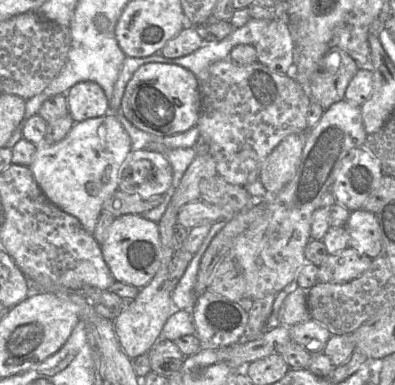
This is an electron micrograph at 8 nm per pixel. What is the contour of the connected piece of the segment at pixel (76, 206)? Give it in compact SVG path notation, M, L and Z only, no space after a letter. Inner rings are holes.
M110 110L104 116L75 122L67 136L53 145L37 146L29 165L35 181L46 197L74 216L93 234L103 203L118 190L118 172L131 149L129 135Z

